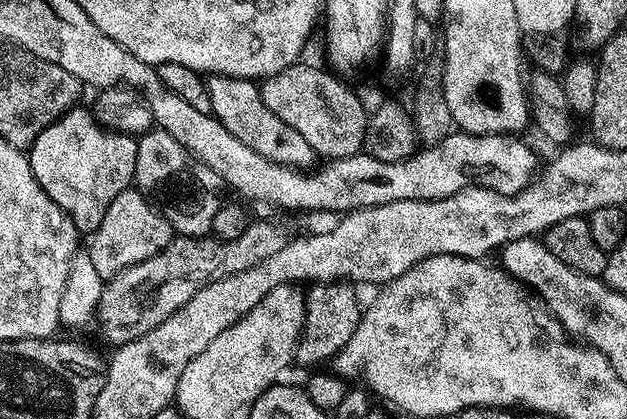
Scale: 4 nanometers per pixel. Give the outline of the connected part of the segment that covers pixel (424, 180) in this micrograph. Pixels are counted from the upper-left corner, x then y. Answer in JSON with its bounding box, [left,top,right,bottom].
[63,23,537,213]

